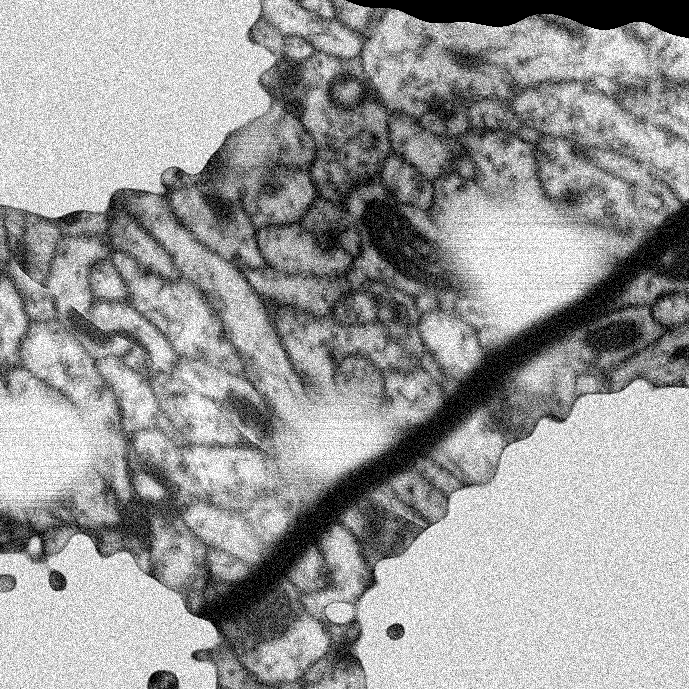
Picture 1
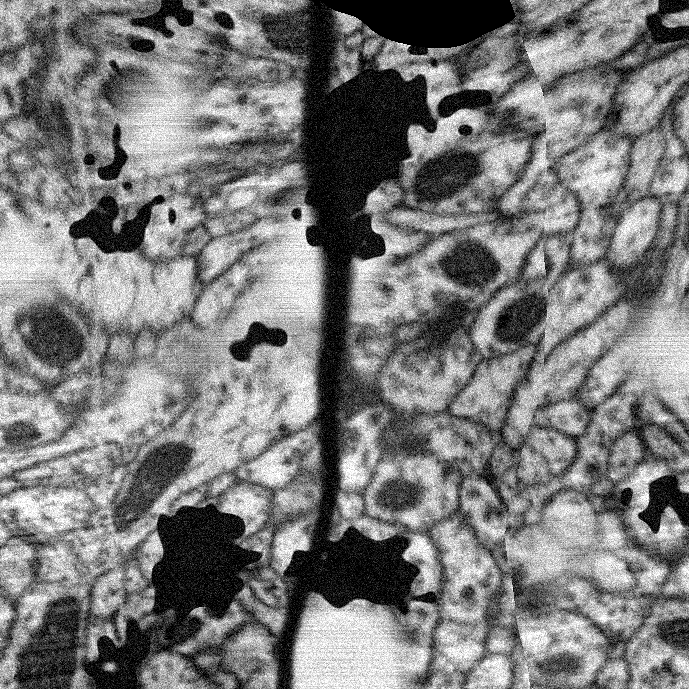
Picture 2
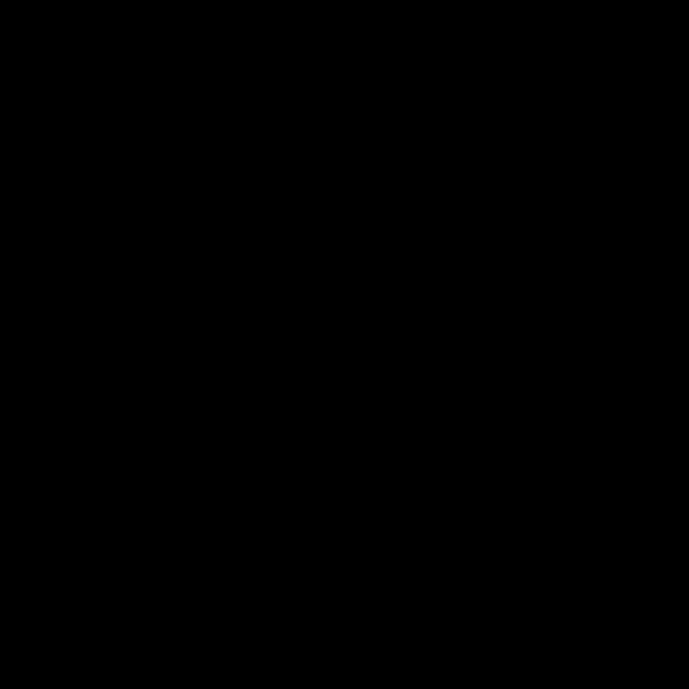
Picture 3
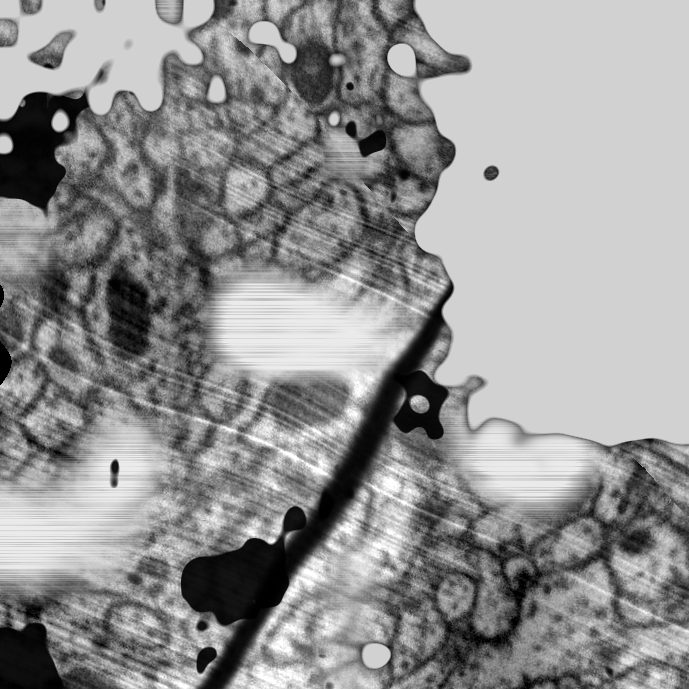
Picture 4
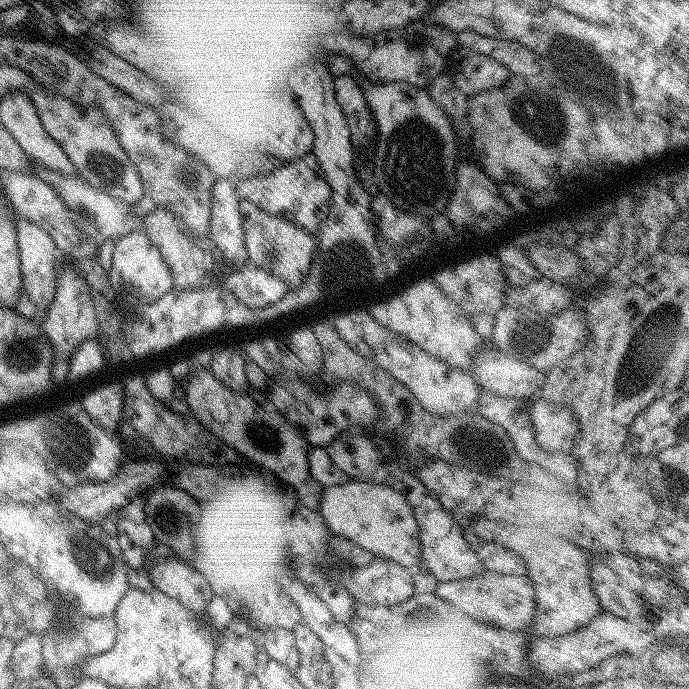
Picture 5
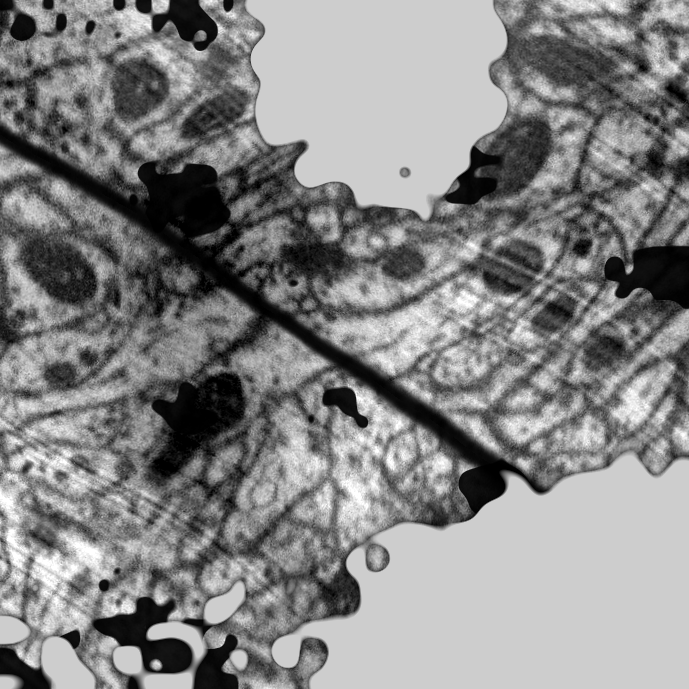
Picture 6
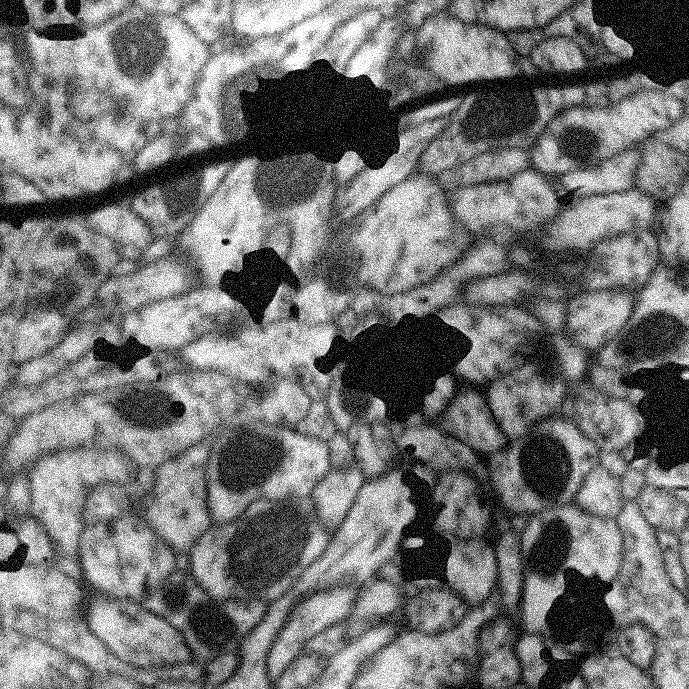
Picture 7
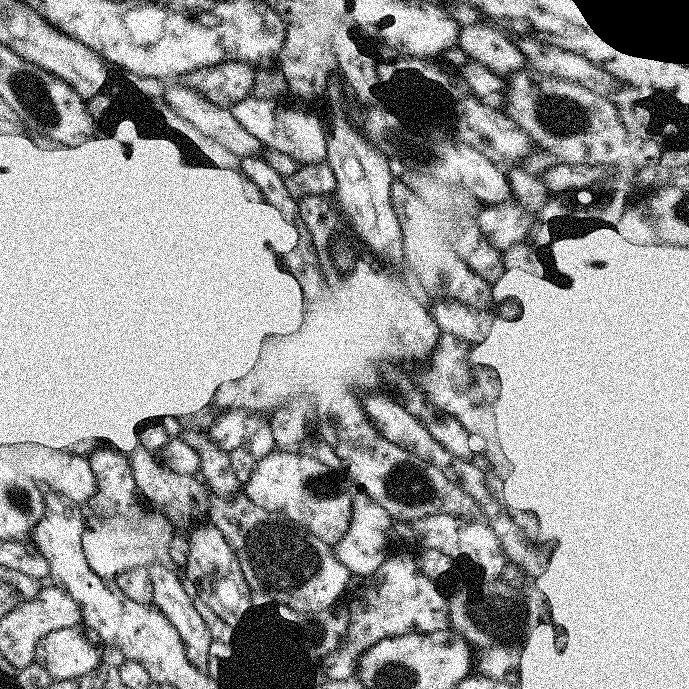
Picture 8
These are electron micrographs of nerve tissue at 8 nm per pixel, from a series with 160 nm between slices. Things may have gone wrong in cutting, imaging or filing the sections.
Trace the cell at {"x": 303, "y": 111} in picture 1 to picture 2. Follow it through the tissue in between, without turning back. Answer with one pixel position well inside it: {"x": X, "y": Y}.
{"x": 345, "y": 61}

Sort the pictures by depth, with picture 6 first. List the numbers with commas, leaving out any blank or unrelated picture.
6, 2, 1, 8, 7, 5, 4

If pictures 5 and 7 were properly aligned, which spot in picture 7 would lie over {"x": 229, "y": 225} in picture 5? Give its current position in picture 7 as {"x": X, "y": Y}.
{"x": 441, "y": 128}

